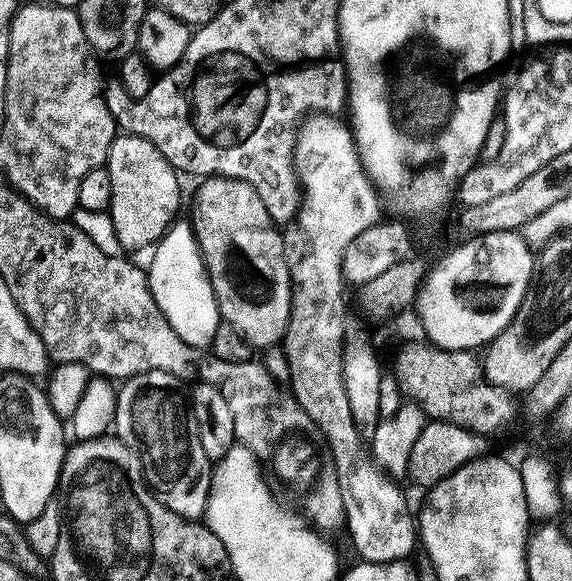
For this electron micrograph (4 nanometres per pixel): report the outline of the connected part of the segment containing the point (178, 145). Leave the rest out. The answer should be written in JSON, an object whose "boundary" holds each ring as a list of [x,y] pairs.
{"boundary":[[[214,19],[203,26],[197,27],[192,33],[192,40],[186,46],[186,54],[172,68],[167,69],[161,78],[153,79],[150,94],[133,99],[128,108],[127,131],[133,136],[146,138],[159,152],[164,155],[170,167],[177,173],[189,172],[195,178],[218,175],[218,150],[204,144],[196,134],[192,134],[192,128],[186,124],[184,118],[184,88],[190,82],[192,70],[196,62],[206,56],[208,52],[214,52],[218,48],[224,48],[224,30],[219,19]]]}

